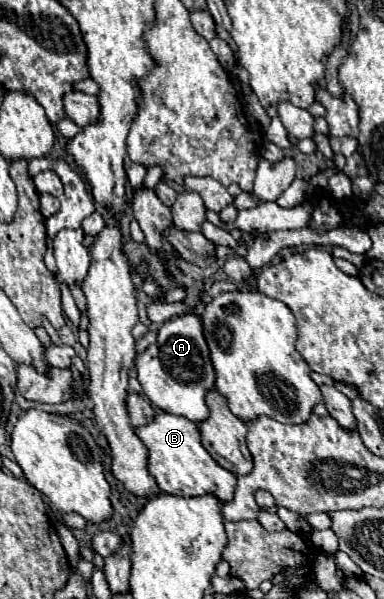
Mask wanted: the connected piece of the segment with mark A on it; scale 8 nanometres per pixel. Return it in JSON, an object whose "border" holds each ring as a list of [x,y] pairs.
{"border":[[[195,313],[171,317],[157,333],[157,341],[135,357],[137,379],[149,397],[149,401],[165,413],[187,417],[189,421],[201,423],[209,417],[205,393],[215,387],[215,371],[209,357],[209,347],[203,337],[201,317]]]}

